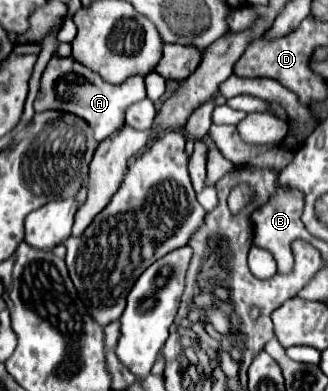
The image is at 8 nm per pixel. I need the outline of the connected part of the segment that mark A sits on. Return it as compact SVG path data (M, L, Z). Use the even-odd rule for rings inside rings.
M51 57L43 71L43 89L39 89L39 95L35 99L35 111L69 111L85 119L95 129L95 139L103 141L105 137L111 137L117 133L125 123L125 111L131 103L137 103L147 97L145 93L145 77L133 75L133 79L125 79L121 85L111 85L103 81L97 73L81 65L79 61L71 57Z

